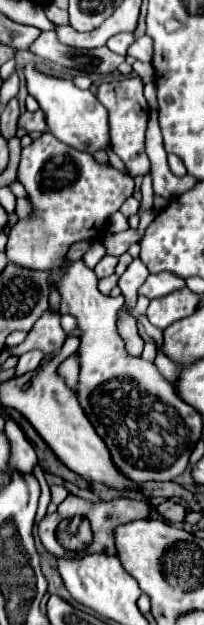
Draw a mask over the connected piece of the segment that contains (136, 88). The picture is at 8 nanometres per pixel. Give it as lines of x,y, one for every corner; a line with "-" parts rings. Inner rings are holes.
131,77
131,79
123,79
123,81
101,83
97,99
109,111
109,127
111,127
113,151
125,163
125,169
127,169
127,173
131,177
143,177
149,171
149,159
147,159
147,153
145,153
145,129
147,129
149,107
147,107
147,101
143,97
141,79

